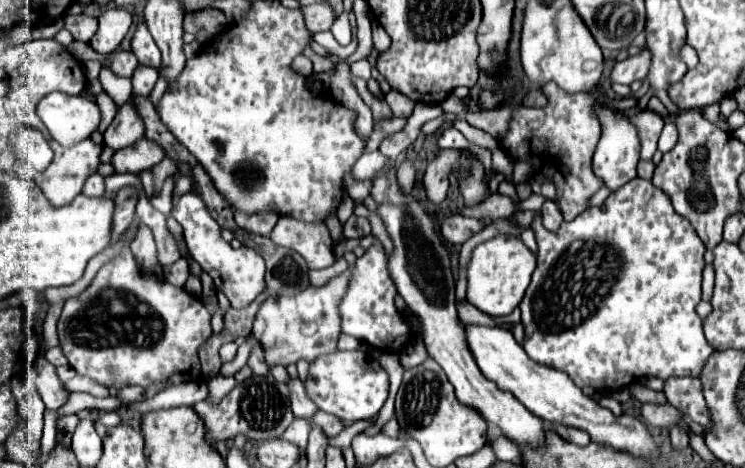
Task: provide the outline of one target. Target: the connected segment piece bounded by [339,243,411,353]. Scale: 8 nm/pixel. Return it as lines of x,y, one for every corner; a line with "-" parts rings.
371,245
363,257
357,259
357,269
351,277
349,289
345,299
341,301
341,319
343,319
343,333
353,335
371,347
379,351
393,353
399,345
399,351
411,341
411,331
403,315
395,307
395,295
397,287
393,287
393,279
389,275
389,269
385,267
387,255
383,251
383,245

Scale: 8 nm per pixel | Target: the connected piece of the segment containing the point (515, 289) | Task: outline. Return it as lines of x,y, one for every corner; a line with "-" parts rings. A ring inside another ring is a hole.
495,235
473,249
467,265
467,301
491,317
509,315
523,299
535,271
535,255
515,235

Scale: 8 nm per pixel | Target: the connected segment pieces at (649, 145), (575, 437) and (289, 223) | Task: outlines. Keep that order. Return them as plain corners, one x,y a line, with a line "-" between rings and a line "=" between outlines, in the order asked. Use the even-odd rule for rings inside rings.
645,109
637,115
633,115
633,125
639,129
641,137
641,159
651,159
657,151
657,139
663,129
663,117
651,109
=
553,423
551,425
565,441
569,443
577,443
579,447
585,447
585,443
589,443
589,435
581,429
573,429
573,427
565,427
565,425
559,425
559,423
=
279,217
271,241
303,255
309,269
325,269
335,263
333,241
323,223
301,223
291,217

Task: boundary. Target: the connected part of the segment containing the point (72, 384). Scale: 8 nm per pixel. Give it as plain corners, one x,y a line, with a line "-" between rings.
76,375
65,383
65,389
69,392
86,392
96,397
109,396
109,390
105,386
87,376

